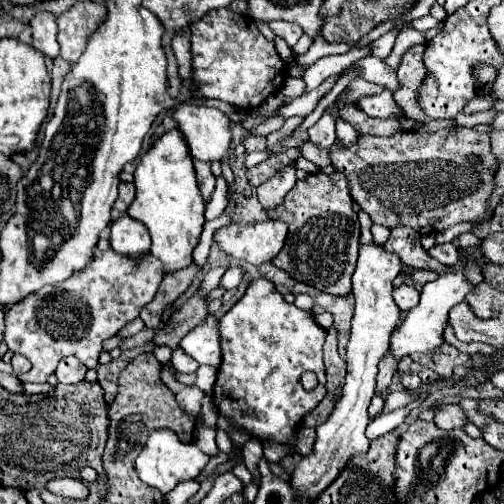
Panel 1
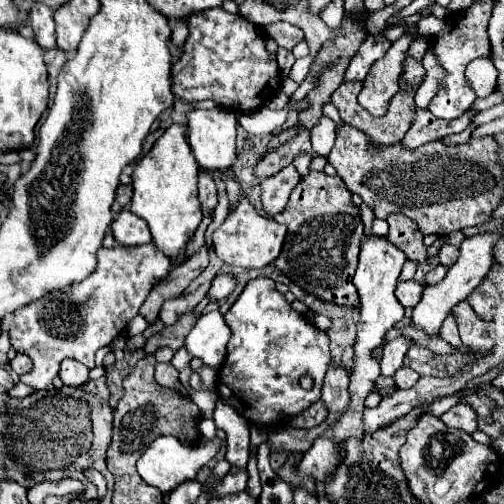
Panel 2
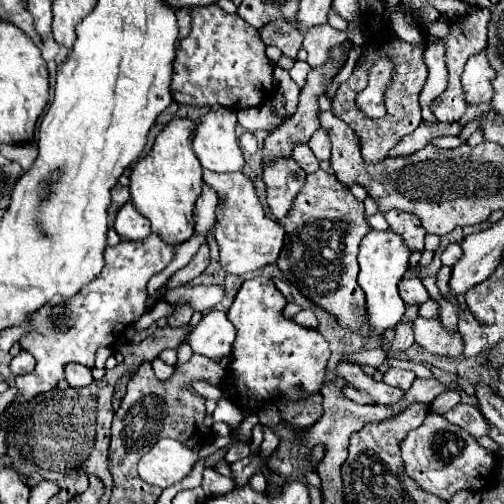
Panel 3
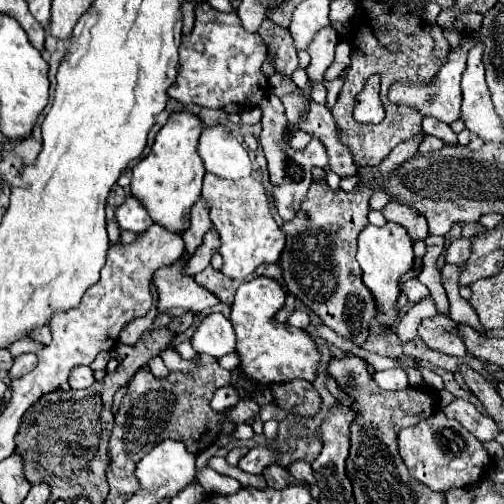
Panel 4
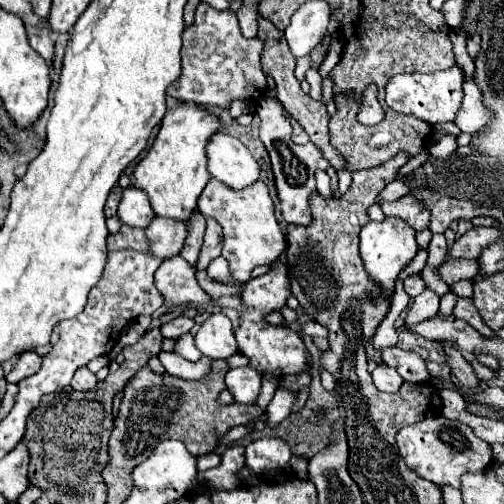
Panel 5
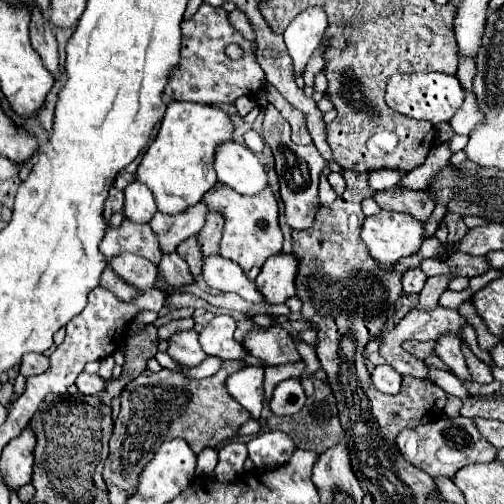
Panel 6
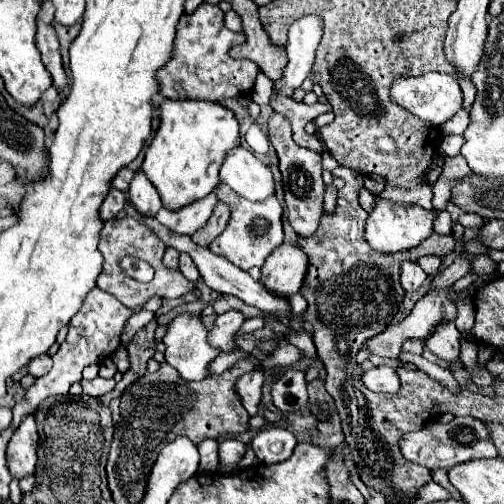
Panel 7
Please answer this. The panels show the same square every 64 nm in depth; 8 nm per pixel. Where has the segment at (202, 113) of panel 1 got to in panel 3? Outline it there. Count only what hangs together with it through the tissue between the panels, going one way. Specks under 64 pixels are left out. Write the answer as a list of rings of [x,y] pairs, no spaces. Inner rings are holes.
[[[232,108],[210,110],[206,116],[202,116],[194,136],[194,152],[202,168],[212,172],[244,170],[244,152],[234,134],[237,124],[237,112]]]

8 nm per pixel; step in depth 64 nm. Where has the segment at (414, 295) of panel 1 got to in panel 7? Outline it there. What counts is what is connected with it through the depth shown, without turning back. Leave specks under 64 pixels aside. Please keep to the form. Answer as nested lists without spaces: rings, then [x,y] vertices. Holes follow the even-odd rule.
[[[404,262],[402,264],[402,286],[406,292],[414,292],[422,286],[422,282],[426,280],[426,272],[422,270],[422,266],[418,262]]]

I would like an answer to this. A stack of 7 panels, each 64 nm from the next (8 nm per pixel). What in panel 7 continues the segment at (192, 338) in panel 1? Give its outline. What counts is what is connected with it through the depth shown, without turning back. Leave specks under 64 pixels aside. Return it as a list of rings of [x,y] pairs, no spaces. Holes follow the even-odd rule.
[[[228,310],[226,314],[220,314],[216,318],[214,328],[208,334],[208,340],[212,346],[218,346],[222,352],[228,352],[236,348],[232,336],[238,332],[238,328],[244,324],[246,316],[240,310]]]

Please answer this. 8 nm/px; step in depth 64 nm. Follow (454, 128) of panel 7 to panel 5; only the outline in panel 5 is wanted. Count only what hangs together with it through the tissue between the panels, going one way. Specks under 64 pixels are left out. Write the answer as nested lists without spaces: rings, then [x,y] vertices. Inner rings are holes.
[[[466,80],[464,82],[464,100],[462,106],[454,118],[454,124],[468,134],[474,134],[478,130],[484,128],[484,124],[488,124],[492,118],[490,110],[484,108],[482,104],[482,94],[478,90],[478,86],[474,84],[474,80]]]

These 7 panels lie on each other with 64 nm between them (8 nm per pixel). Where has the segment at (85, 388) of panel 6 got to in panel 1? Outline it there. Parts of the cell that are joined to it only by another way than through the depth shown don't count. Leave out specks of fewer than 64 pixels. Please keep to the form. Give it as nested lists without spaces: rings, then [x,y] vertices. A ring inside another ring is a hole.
[[[68,356],[68,358],[60,360],[60,364],[56,368],[56,378],[62,384],[78,384],[84,380],[86,370],[88,368],[80,360],[76,360],[74,356]]]

